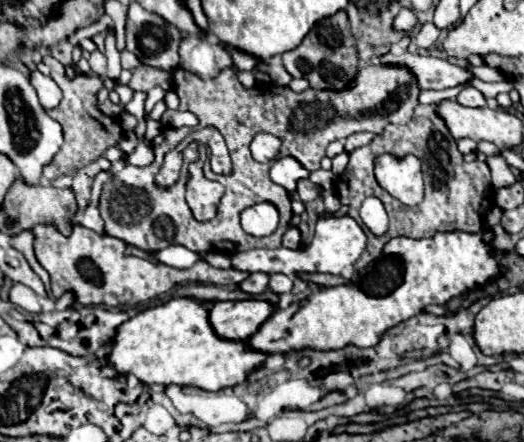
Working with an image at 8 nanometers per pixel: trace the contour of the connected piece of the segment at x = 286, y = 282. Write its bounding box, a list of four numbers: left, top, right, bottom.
[269,274,293,294]

